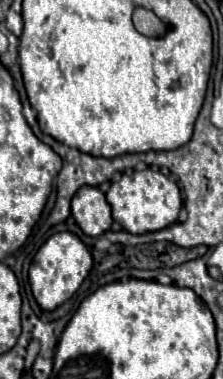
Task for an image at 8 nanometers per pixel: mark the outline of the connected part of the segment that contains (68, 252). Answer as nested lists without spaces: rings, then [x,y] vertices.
[[[71,232],[53,234],[37,250],[37,254],[33,258],[33,266],[29,268],[29,284],[31,284],[31,292],[37,300],[37,304],[43,310],[55,310],[57,306],[67,302],[79,290],[83,280],[87,278],[91,266],[93,266],[91,252],[75,234],[71,234]]]

